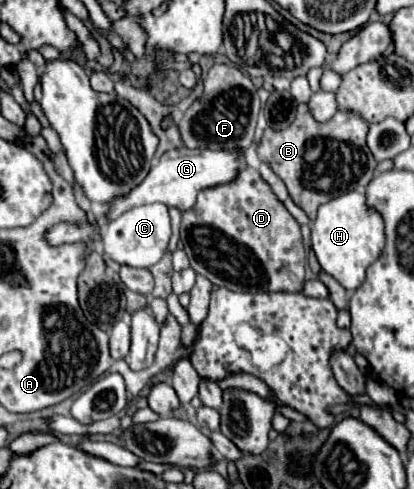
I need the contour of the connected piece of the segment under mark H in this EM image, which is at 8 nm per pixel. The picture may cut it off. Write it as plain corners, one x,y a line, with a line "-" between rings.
343,193
321,205
311,225
311,247
323,271
333,275
345,289
353,291
365,281
365,269
381,255
385,245
383,217
367,205
365,193

